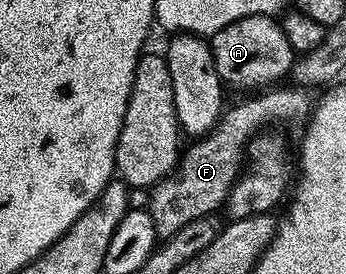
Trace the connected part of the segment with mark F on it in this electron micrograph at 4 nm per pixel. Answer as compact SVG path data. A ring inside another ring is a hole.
M270 88L265 92L255 93L253 96L246 96L243 102L238 102L234 107L227 109L218 121L216 129L205 135L201 140L193 143L194 147L190 151L181 155L180 161L173 175L153 187L150 195L150 205L148 207L154 227L158 232L159 239L165 240L171 238L173 234L180 228L184 228L184 224L188 224L193 218L208 218L215 212L227 205L230 191L234 189L234 185L238 182L242 170L242 157L246 154L246 145L263 128L270 128L273 122L298 122L307 117L312 110L312 101L305 89L293 88L294 90L278 90L282 88Z

